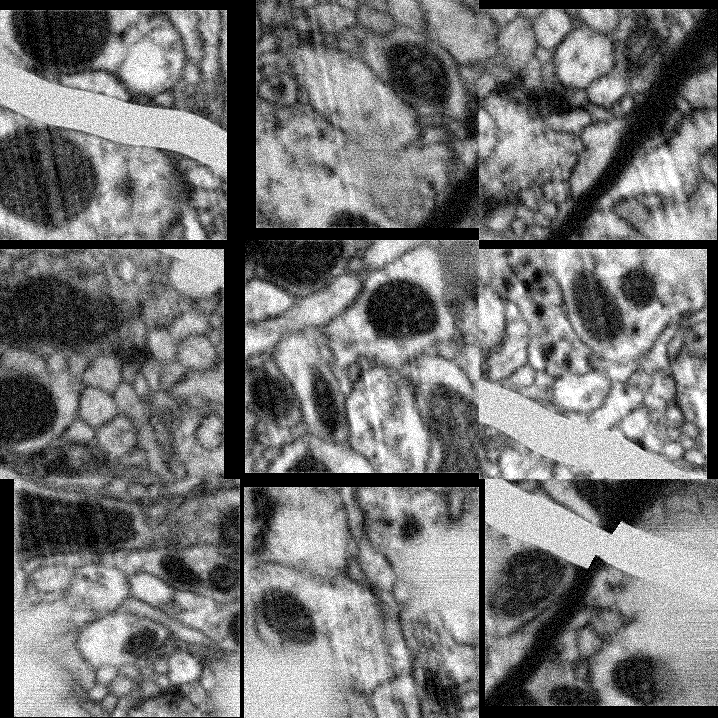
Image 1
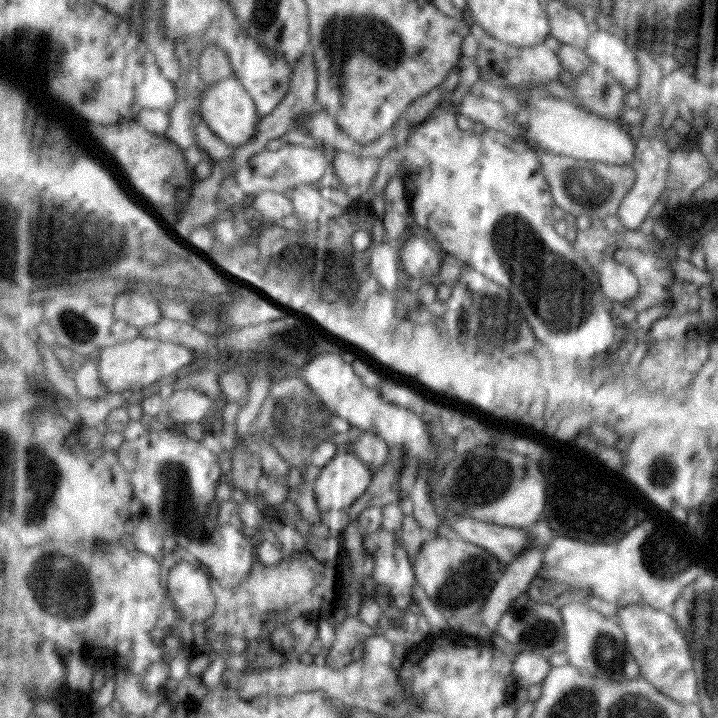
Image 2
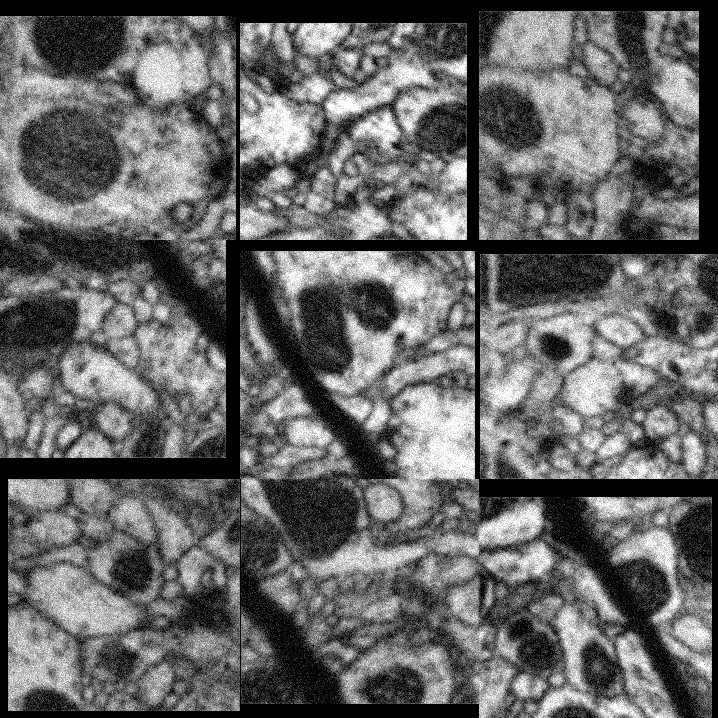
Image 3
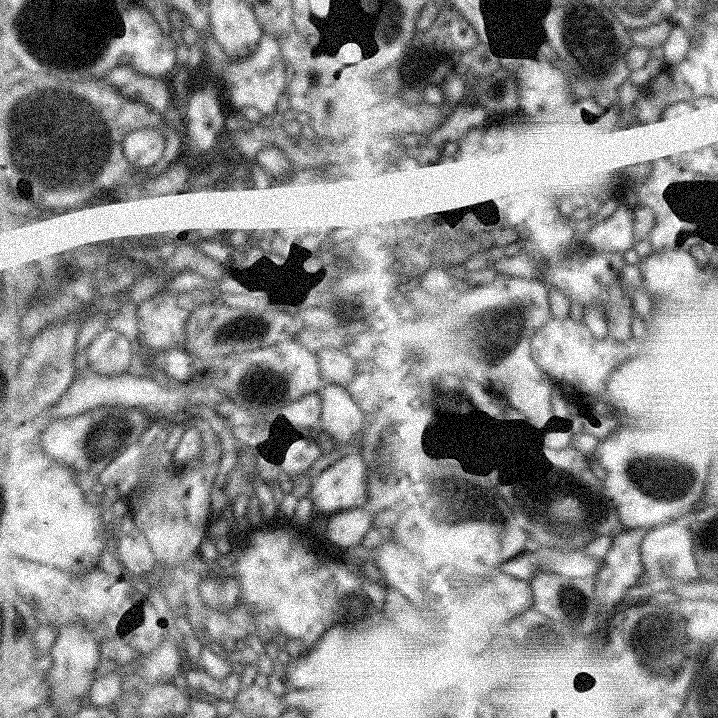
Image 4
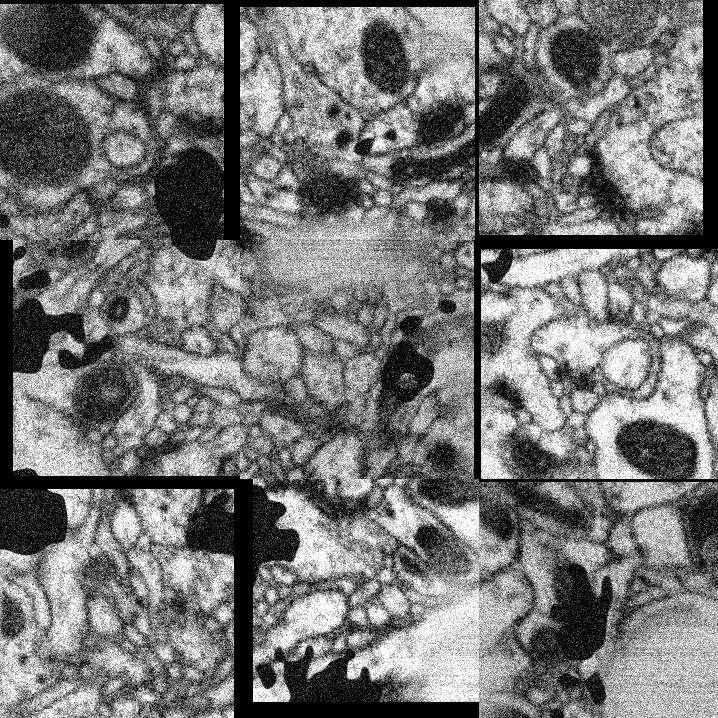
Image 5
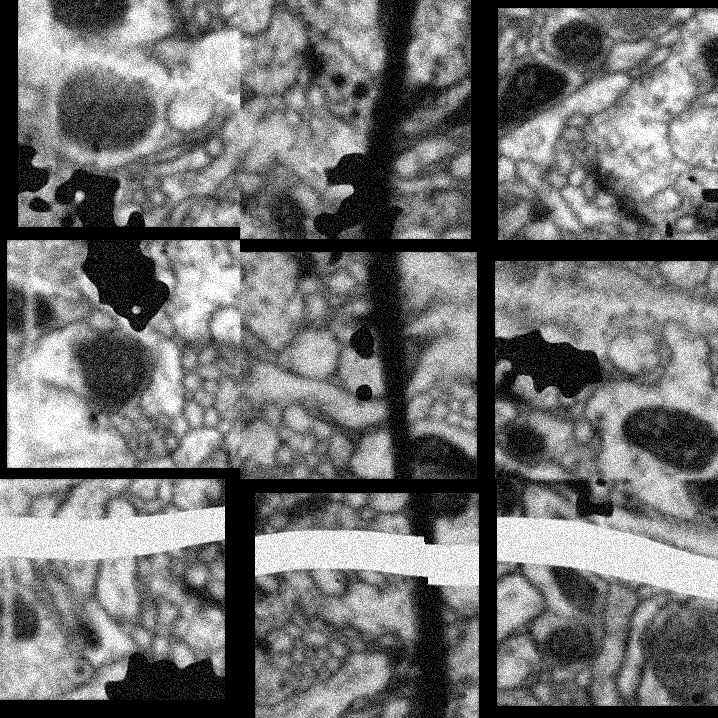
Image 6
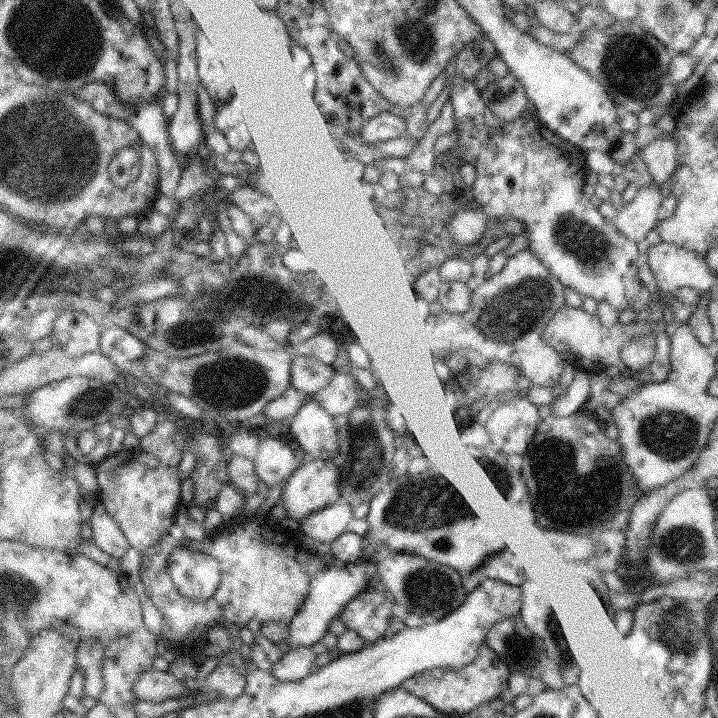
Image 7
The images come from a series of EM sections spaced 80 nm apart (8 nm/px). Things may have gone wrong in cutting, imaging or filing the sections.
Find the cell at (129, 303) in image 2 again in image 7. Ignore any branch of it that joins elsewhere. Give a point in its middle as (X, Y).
(122, 348)

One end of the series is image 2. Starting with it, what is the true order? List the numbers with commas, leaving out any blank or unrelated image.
2, 3, 1, 7, 4, 5, 6

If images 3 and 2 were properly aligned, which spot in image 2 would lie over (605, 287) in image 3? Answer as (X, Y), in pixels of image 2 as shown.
(130, 268)

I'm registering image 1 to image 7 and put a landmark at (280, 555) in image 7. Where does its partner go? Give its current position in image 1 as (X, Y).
(557, 114)

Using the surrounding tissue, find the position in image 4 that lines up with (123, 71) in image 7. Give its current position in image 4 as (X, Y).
(135, 57)

